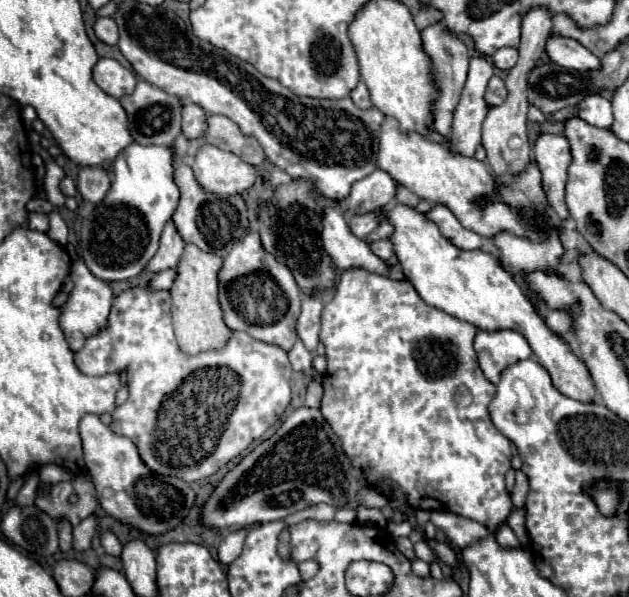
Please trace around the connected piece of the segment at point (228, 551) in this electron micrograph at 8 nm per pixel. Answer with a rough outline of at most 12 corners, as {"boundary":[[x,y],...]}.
{"boundary":[[262,523],[226,533],[218,547],[226,565],[242,553],[246,535]]}

